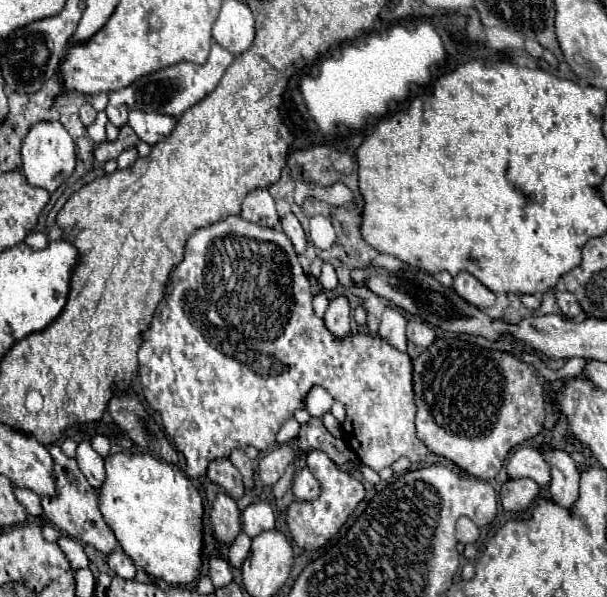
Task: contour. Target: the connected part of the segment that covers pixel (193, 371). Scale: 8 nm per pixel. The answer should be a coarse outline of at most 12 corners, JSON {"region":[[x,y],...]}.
{"region":[[187,237],[139,347],[189,477],[313,385],[375,471],[423,463],[411,359],[335,339],[289,237]]}

